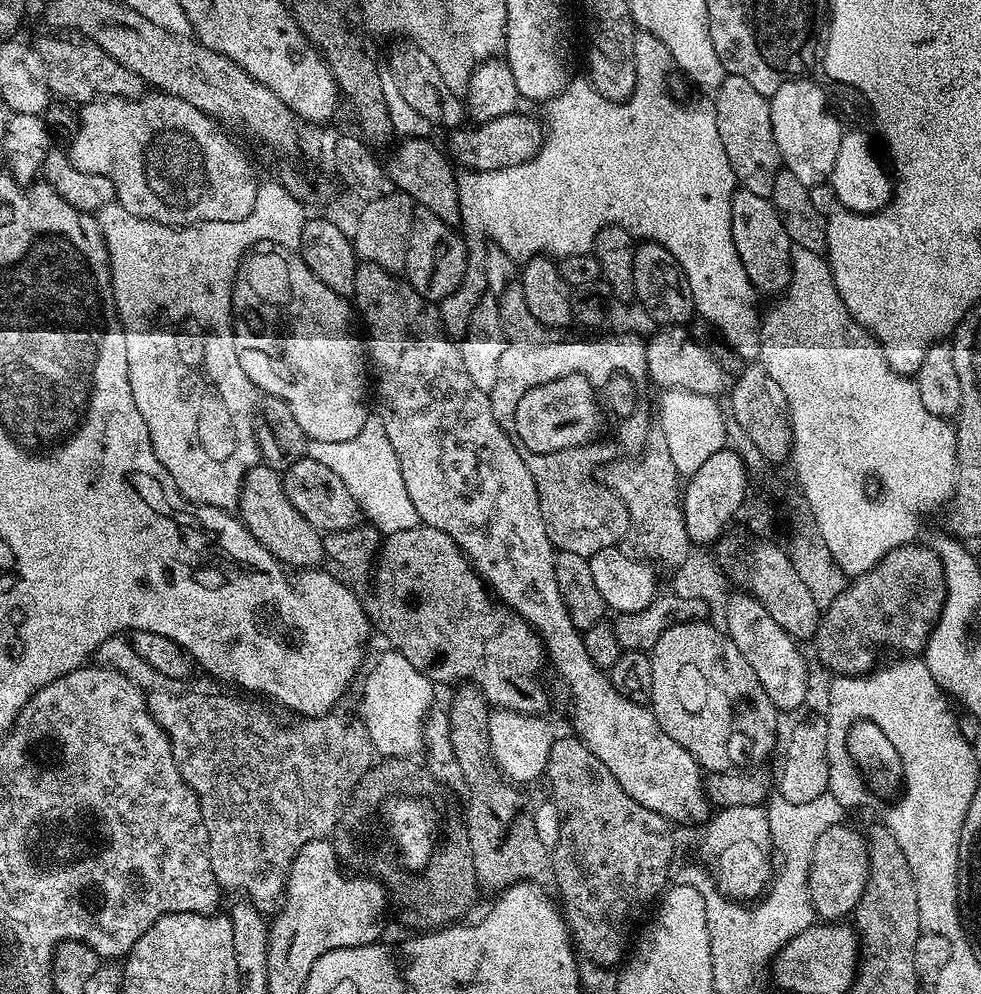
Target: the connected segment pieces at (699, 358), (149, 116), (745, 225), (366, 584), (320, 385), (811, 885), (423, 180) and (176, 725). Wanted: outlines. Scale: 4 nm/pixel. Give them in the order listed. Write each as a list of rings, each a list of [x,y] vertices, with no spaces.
[[[664,326],[647,341],[646,362],[650,380],[661,384],[661,389],[690,390],[690,394],[706,394],[717,398],[725,395],[730,378],[714,362],[711,351],[692,339],[691,331],[684,326]]]
[[[152,90],[134,100],[123,100],[120,96],[106,96],[99,100],[92,100],[79,109],[78,115],[80,125],[76,131],[76,137],[66,148],[70,162],[74,162],[74,166],[78,166],[78,170],[86,174],[102,174],[102,178],[110,178],[110,182],[114,182],[116,203],[130,210],[130,214],[138,214],[138,218],[153,220],[164,224],[167,228],[186,228],[189,224],[201,224],[202,222],[238,222],[254,210],[258,177],[252,169],[251,162],[244,157],[243,150],[231,140],[233,137],[219,123],[214,122],[212,117],[202,114],[202,110],[190,106],[190,102],[165,92]]]
[[[740,188],[732,196],[732,237],[734,250],[742,258],[742,266],[756,287],[757,293],[783,293],[792,277],[792,239],[786,234],[780,212],[767,196],[750,194],[750,190]]]
[[[357,526],[350,530],[327,533],[324,536],[324,554],[329,561],[332,559],[341,568],[339,571],[343,573],[352,591],[356,593],[360,605],[364,607],[364,613],[368,615],[371,627],[375,631],[377,628],[392,643],[389,645],[395,651],[400,652],[402,658],[406,658],[406,662],[410,662],[410,666],[414,666],[414,670],[418,670],[426,679],[431,680],[433,685],[452,684],[451,686],[456,686],[461,682],[472,684],[488,699],[489,705],[493,709],[505,712],[521,712],[524,716],[539,716],[547,713],[548,692],[544,689],[543,682],[540,681],[540,671],[546,668],[546,649],[539,632],[517,612],[513,612],[511,608],[505,608],[503,604],[494,599],[488,585],[474,571],[472,563],[465,558],[464,551],[450,538],[450,534],[442,534],[442,530],[434,530],[427,526],[417,526],[410,530],[387,534],[379,532],[377,528],[371,526]]]
[[[262,243],[256,245],[255,248],[249,248],[244,253],[244,259],[241,260],[240,268],[236,271],[236,281],[232,284],[231,313],[238,362],[242,366],[242,370],[246,370],[246,378],[250,378],[253,386],[263,395],[282,398],[282,402],[286,402],[286,406],[290,406],[294,418],[298,418],[298,426],[302,426],[302,430],[309,440],[346,442],[350,438],[354,438],[358,434],[358,430],[362,430],[364,423],[370,419],[370,404],[369,401],[368,404],[364,401],[367,396],[368,399],[370,396],[370,365],[366,359],[365,345],[362,343],[361,337],[359,340],[355,330],[352,329],[353,309],[345,297],[334,294],[334,290],[330,290],[330,286],[322,286],[322,282],[318,282],[318,278],[314,278],[314,274],[310,274],[306,262],[300,255],[291,248],[284,248],[274,243]]]
[[[841,822],[822,830],[814,842],[814,854],[808,875],[808,894],[812,909],[824,922],[840,922],[844,915],[855,913],[856,903],[862,898],[868,881],[868,842],[865,833],[855,832]]]
[[[412,136],[409,140],[398,144],[391,149],[391,151],[393,150],[392,157],[386,160],[388,177],[391,178],[393,185],[409,196],[413,205],[430,210],[430,214],[438,214],[438,218],[442,222],[453,226],[459,225],[457,173],[454,171],[451,159],[446,155],[445,149],[441,145],[439,148],[434,141],[427,140],[424,136]]]
[[[156,690],[148,696],[148,708],[152,711],[153,718],[164,729],[172,744],[172,753],[176,759],[178,770],[200,800],[200,809],[204,825],[208,831],[208,849],[210,850],[210,868],[214,870],[214,878],[220,884],[225,893],[240,892],[241,897],[247,898],[260,912],[268,914],[281,903],[284,887],[288,881],[288,871],[302,846],[311,840],[322,840],[331,837],[336,831],[336,823],[340,820],[340,811],[348,802],[362,774],[372,767],[374,753],[368,732],[363,723],[347,720],[344,716],[337,714],[325,714],[311,718],[297,719],[297,724],[279,724],[270,713],[248,700],[239,700],[236,696],[179,696],[176,692],[169,690]]]

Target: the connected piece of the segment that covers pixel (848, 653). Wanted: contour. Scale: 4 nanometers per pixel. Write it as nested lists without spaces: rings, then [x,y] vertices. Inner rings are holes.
[[[920,543],[904,544],[901,548],[890,550],[869,572],[855,577],[834,598],[834,602],[823,609],[814,645],[816,644],[817,658],[829,668],[829,673],[837,676],[863,676],[877,663],[876,651],[879,648],[893,648],[896,654],[923,653],[932,631],[936,629],[948,591],[940,555],[936,553],[935,547],[928,545],[927,548]]]

